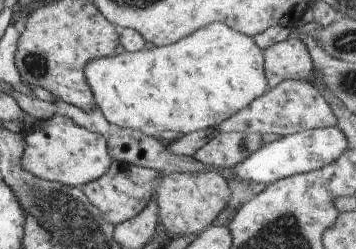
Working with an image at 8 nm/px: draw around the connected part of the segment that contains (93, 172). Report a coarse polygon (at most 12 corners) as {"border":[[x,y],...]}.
{"border":[[60,115],[22,136],[21,167],[82,188],[114,161],[105,137]]}

